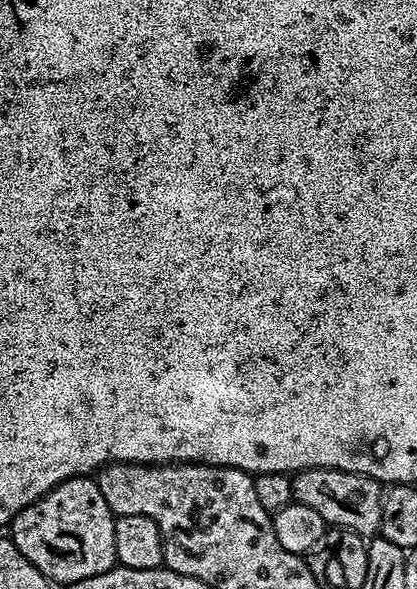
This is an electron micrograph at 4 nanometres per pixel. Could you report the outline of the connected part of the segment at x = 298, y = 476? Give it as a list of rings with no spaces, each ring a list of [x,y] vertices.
[[[301,469],[292,477],[294,483],[294,501],[304,507],[312,507],[324,519],[327,526],[339,529],[351,529],[361,537],[373,538],[382,528],[382,498],[384,489],[373,477],[362,473],[345,473],[339,469]]]

